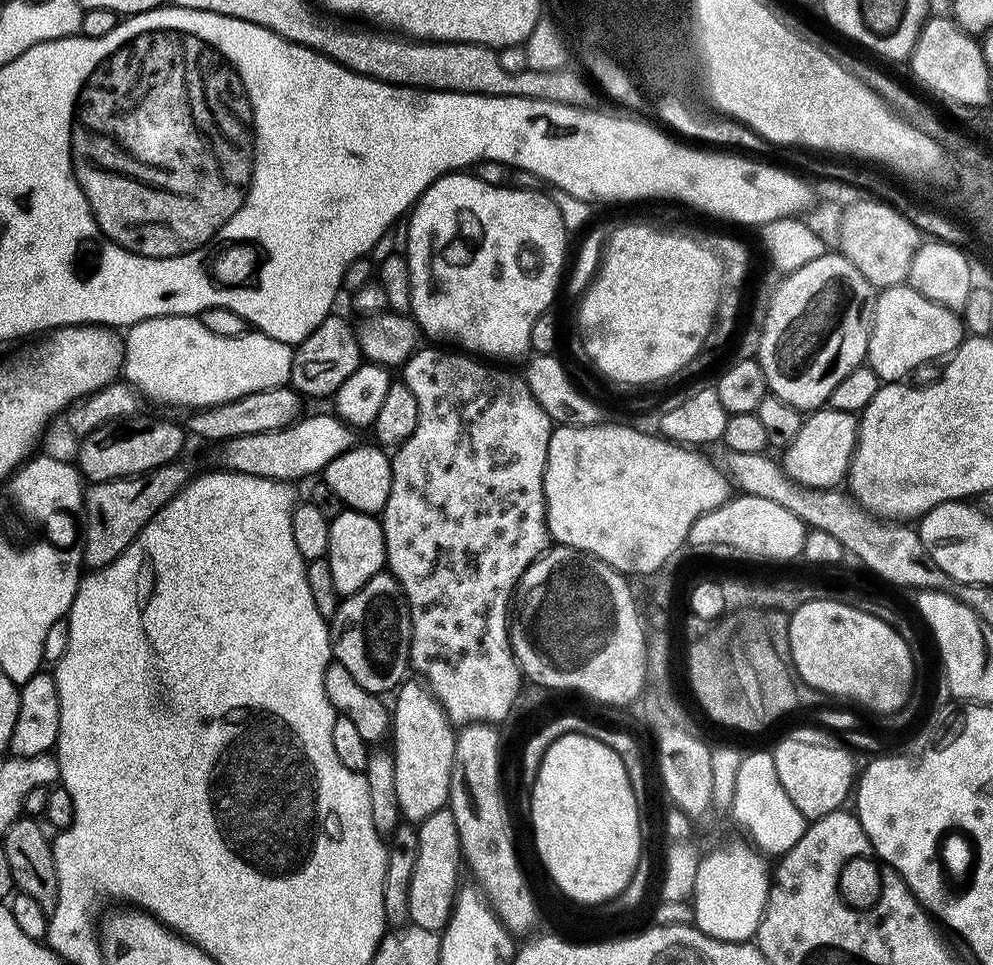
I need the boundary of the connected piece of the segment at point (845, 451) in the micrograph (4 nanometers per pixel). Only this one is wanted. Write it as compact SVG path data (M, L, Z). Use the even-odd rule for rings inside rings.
M825 406L807 413L800 421L798 434L794 434L794 442L783 449L783 472L804 488L835 489L843 485L852 465L859 429L857 417L851 412Z

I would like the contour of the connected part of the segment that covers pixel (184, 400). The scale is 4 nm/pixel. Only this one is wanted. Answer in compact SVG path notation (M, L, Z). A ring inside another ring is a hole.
M159 316L133 324L127 329L122 376L145 401L177 404L183 410L211 408L258 390L285 387L290 381L293 351L293 345L278 342L264 332L245 330L240 336L223 337L208 330L196 316Z

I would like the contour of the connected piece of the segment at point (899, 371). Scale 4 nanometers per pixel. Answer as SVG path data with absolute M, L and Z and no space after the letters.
M907 283L896 284L877 295L866 364L880 375L881 381L900 382L919 364L928 364L939 356L951 357L965 338L964 321L957 313L938 302L930 302L930 298L918 294Z

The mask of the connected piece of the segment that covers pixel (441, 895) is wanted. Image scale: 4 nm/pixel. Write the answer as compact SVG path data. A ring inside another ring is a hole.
M448 806L439 807L424 820L424 825L417 827L419 834L418 859L414 866L414 874L410 882L410 902L408 903L408 917L415 926L424 929L441 931L452 915L452 907L458 895L458 872L462 870L462 857L460 850L460 838L454 814Z

